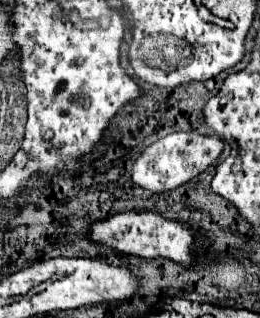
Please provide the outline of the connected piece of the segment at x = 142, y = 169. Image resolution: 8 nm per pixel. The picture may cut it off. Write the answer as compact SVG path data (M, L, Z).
M173 132L155 144L151 144L133 164L133 182L151 192L175 190L191 178L205 172L223 152L223 140L219 136L203 136L197 132Z

